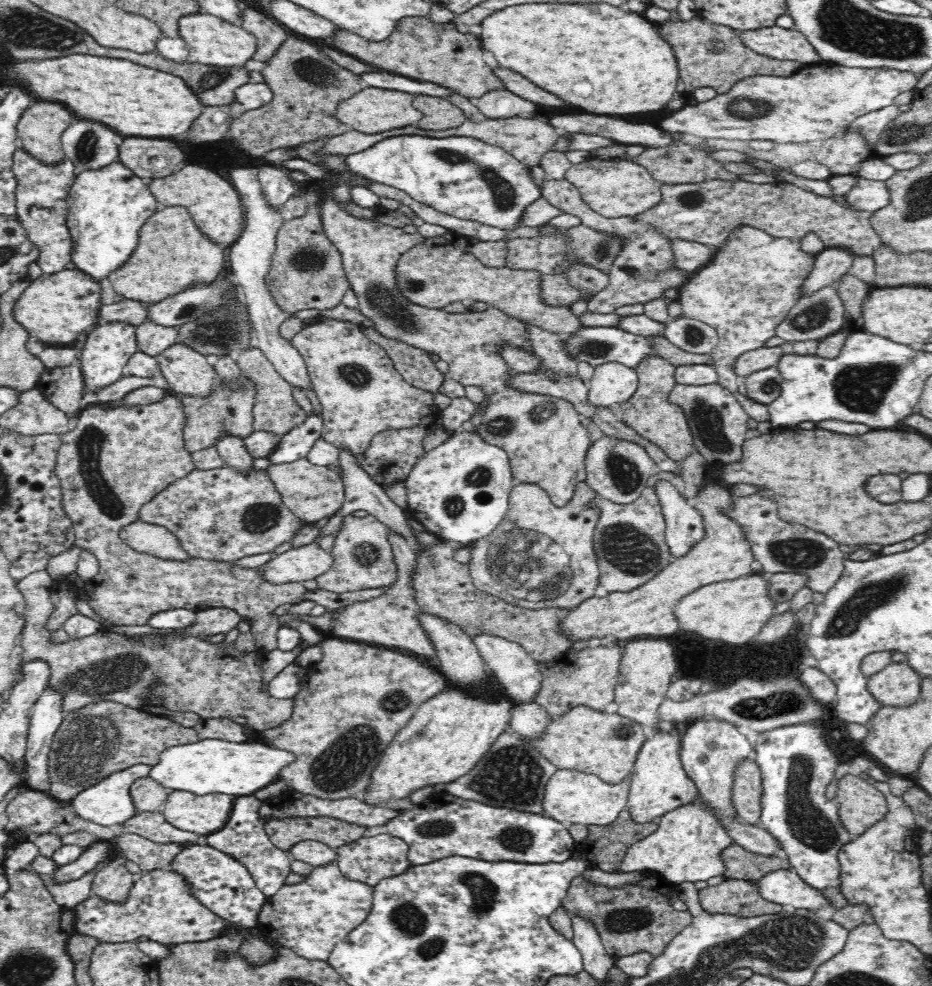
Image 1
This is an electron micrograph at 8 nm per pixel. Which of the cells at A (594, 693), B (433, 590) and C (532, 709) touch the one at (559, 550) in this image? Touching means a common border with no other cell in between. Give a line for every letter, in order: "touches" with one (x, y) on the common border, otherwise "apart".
A: apart
B: touches (504, 599)
C: apart

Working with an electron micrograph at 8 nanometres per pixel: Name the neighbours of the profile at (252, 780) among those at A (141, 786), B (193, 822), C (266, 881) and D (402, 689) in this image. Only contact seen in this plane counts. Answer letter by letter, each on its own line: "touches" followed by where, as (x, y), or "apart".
A: touches (159, 783)
B: touches (205, 794)
C: touches (244, 795)
D: touches (282, 749)

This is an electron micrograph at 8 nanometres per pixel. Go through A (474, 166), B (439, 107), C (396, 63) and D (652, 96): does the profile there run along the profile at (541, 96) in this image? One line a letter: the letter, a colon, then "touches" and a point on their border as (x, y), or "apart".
A: apart
B: apart
C: touches (498, 78)
D: touches (532, 82)

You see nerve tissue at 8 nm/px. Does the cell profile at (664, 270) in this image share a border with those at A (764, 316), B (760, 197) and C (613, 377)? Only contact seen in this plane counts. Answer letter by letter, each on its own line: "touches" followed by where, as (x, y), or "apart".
A: touches (688, 281)
B: touches (653, 227)
C: apart

